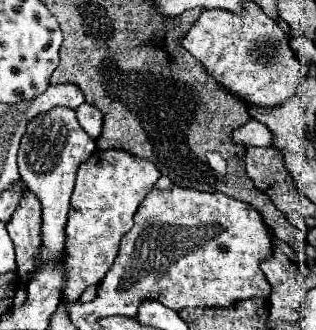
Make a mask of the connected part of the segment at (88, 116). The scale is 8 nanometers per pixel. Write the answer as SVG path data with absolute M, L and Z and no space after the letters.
M82 103L78 109L76 109L76 115L78 115L78 123L80 127L88 133L88 137L92 139L98 139L100 135L100 129L102 129L102 113L88 105L88 103Z

